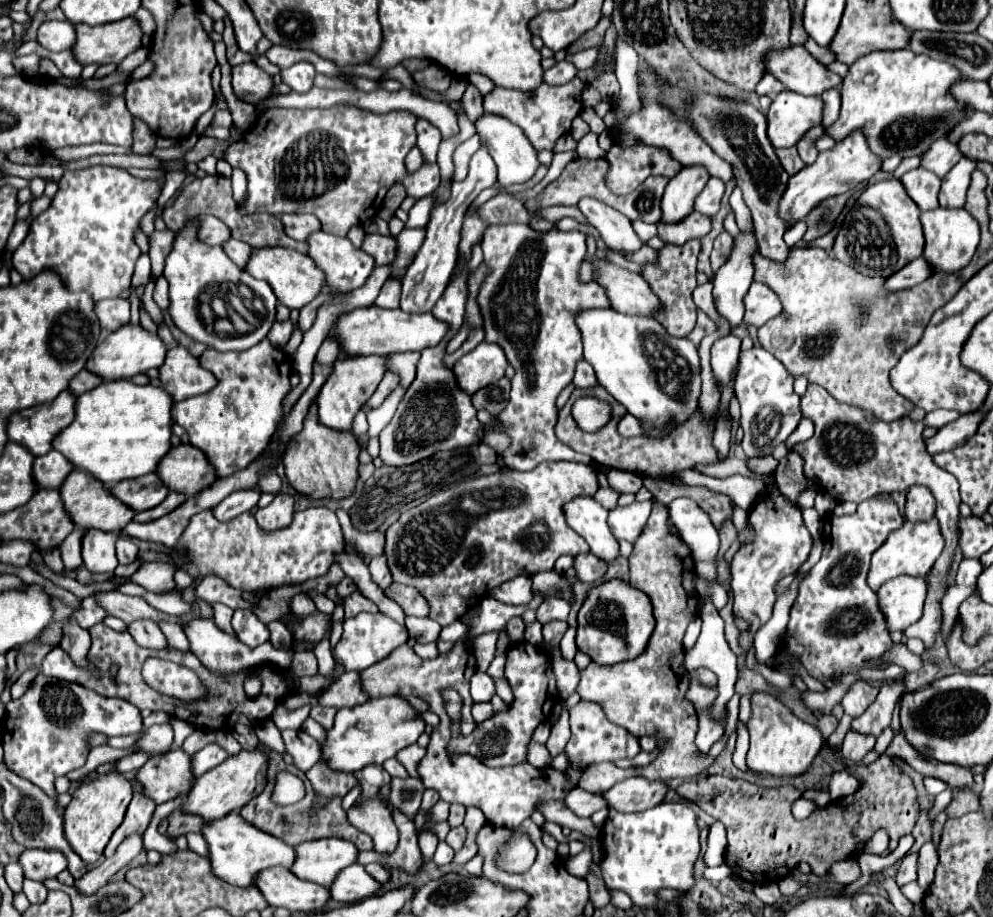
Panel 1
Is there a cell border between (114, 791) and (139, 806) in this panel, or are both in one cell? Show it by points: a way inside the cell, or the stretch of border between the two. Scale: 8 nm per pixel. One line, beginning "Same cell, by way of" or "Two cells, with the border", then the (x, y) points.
Two cells, with the border (103, 858), (106, 845), (108, 845), (109, 840), (112, 838), (114, 831), (117, 831), (123, 823), (128, 805), (133, 799), (135, 783)

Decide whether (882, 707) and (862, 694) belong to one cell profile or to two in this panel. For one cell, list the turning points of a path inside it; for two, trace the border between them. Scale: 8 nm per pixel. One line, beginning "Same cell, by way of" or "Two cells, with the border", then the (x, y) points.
Two cells, with the border (853, 718), (861, 717), (868, 710), (868, 707), (871, 706), (871, 704), (877, 699), (879, 690)

